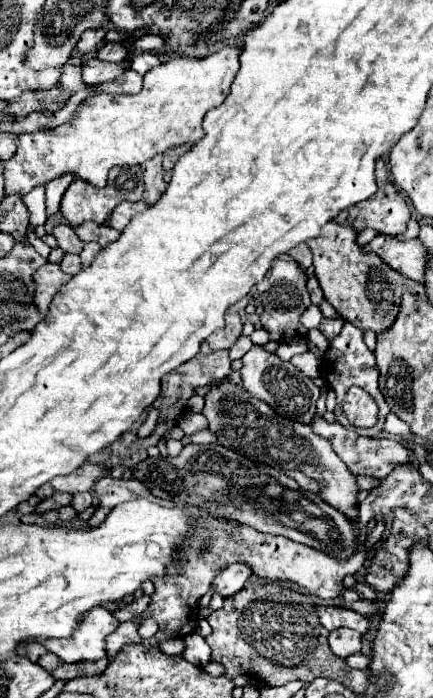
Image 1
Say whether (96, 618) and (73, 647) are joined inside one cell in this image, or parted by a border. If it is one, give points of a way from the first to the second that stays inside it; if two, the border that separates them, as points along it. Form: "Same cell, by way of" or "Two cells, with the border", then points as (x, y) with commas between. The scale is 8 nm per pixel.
Same cell, by way of (96, 628)

